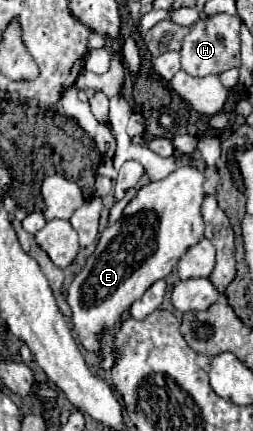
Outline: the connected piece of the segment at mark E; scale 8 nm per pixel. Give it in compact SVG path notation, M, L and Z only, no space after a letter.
M193 165L177 167L165 179L143 185L123 209L121 219L101 233L93 255L73 279L67 295L73 311L73 329L89 351L99 349L101 331L115 329L121 313L155 281L167 277L185 251L203 239L203 181L203 173Z

